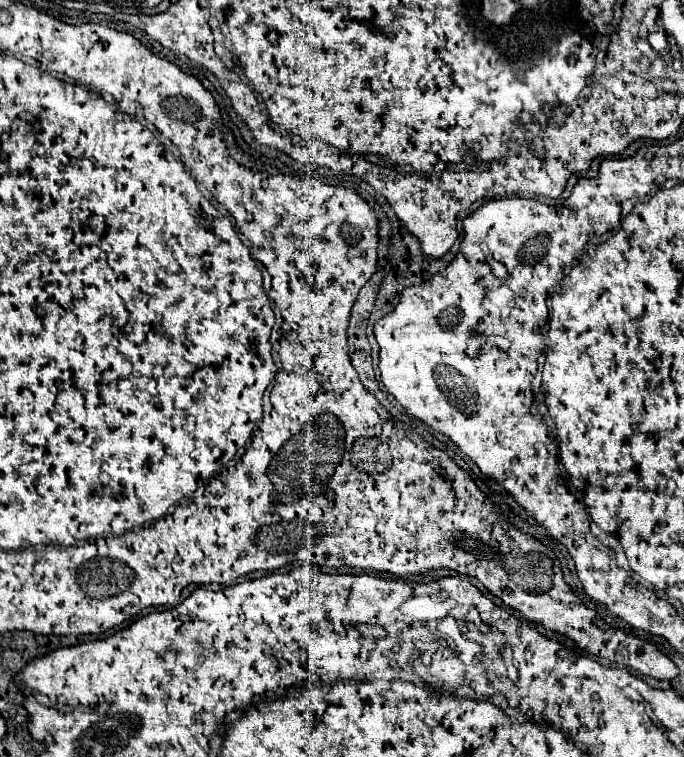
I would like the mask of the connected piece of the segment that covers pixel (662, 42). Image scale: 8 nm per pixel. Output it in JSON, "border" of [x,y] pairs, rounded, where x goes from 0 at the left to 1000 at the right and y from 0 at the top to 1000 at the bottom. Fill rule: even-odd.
{"border":[[[959,40],[947,48],[947,55],[950,57],[952,62],[961,69],[963,69],[961,63],[969,63],[969,61],[975,61],[969,69],[963,69],[971,70],[977,67],[975,50],[975,42],[972,42],[972,45],[963,45],[963,42]]]}

